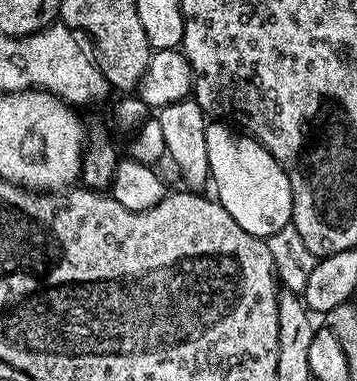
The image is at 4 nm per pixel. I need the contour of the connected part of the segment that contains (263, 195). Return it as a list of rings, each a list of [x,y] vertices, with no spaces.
[[[220,120],[208,122],[206,128],[206,152],[212,169],[211,185],[216,185],[215,197],[220,206],[259,238],[268,239],[284,225],[292,221],[292,189],[284,169],[260,142],[251,136],[242,136],[239,129]]]

